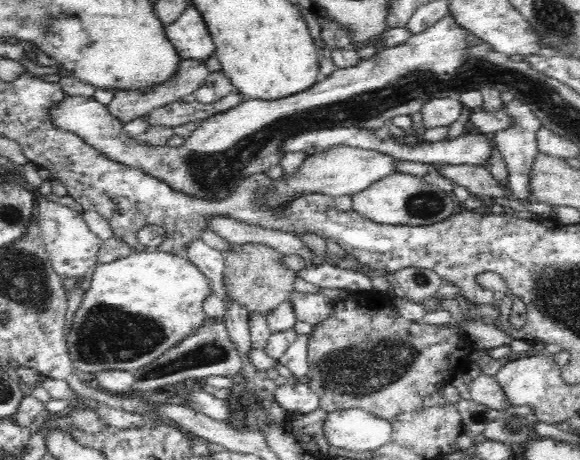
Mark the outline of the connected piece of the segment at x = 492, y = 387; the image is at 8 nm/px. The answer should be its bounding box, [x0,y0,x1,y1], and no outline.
[470,374,515,413]

